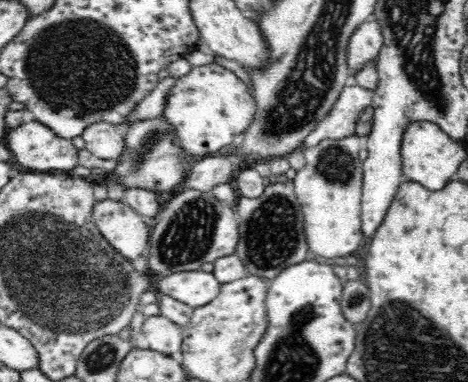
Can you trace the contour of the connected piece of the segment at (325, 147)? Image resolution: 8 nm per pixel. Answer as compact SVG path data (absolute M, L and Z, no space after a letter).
M356 134L342 139L321 140L311 149L304 150L306 164L296 173L293 180L294 194L304 213L304 228L310 252L325 259L360 254L364 245L361 227L361 196L363 189L363 163L360 161L360 149L365 146L362 136Z

